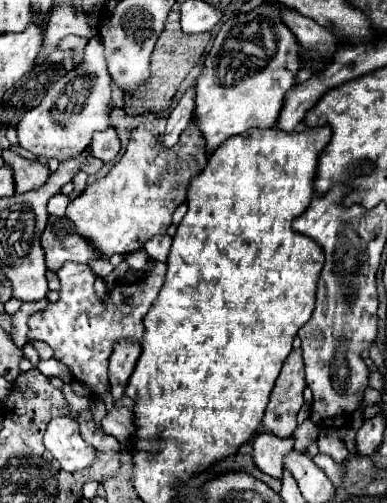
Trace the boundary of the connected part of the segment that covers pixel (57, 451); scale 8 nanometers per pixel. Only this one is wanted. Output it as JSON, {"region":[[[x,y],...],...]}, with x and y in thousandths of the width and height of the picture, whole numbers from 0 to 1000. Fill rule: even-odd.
{"region":[[[145,829],[129,837],[114,885],[165,936],[217,932],[248,913],[248,893],[207,869],[202,837],[181,829]]]}

